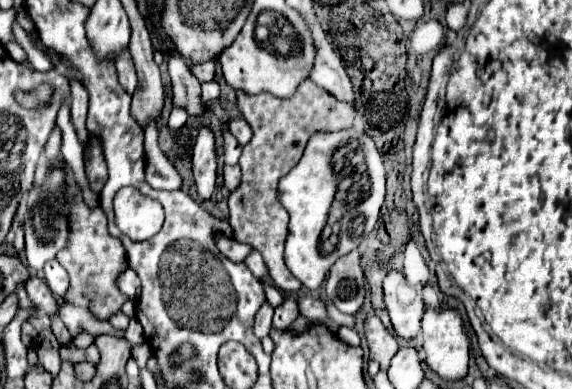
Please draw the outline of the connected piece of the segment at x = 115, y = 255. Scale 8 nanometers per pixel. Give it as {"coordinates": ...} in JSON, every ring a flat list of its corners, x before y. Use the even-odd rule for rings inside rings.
{"coordinates":[[64,182,64,194,66,194,66,210,68,210,68,244,64,250,58,252,56,260,64,266,64,270,70,274,70,288,64,294,64,304,82,306,92,312,98,320,110,320,126,302,126,296,118,292,116,288,116,276,126,270,126,252,122,250,120,240,112,238,106,228,106,216,102,214,102,208,90,208,78,186,70,186]]}

